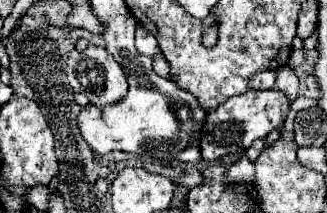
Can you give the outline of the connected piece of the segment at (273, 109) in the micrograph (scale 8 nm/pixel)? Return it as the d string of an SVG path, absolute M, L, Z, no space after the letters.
M249 89L243 95L231 97L221 103L213 113L207 113L205 133L201 135L201 157L205 161L217 161L225 155L243 155L255 139L265 139L273 129L277 129L291 111L291 99L279 89L255 91Z

